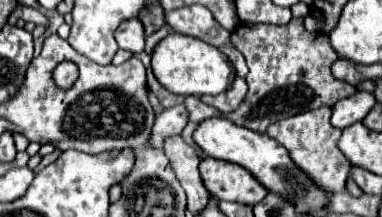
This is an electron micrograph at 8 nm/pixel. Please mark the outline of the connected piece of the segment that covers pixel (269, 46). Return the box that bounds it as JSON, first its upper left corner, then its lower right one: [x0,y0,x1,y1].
[185,17,357,133]

